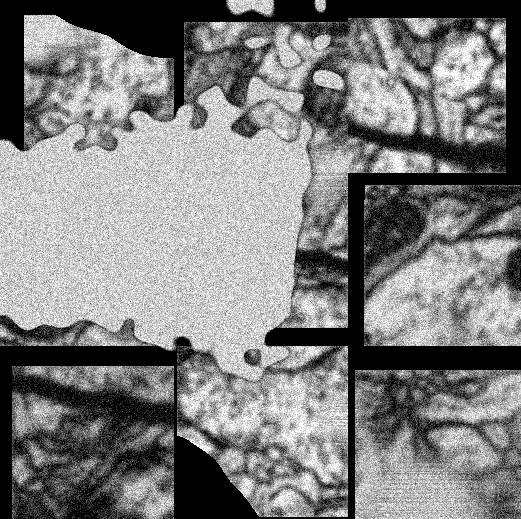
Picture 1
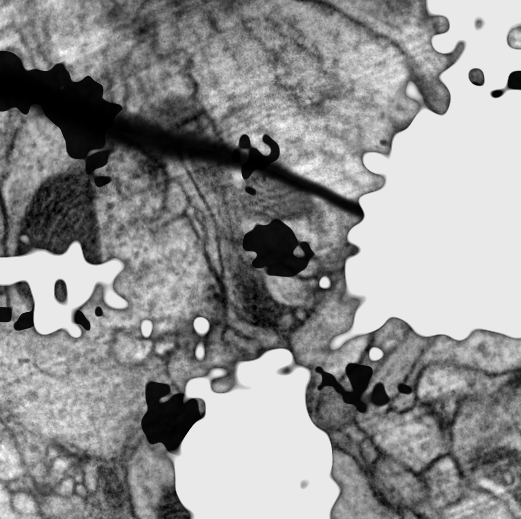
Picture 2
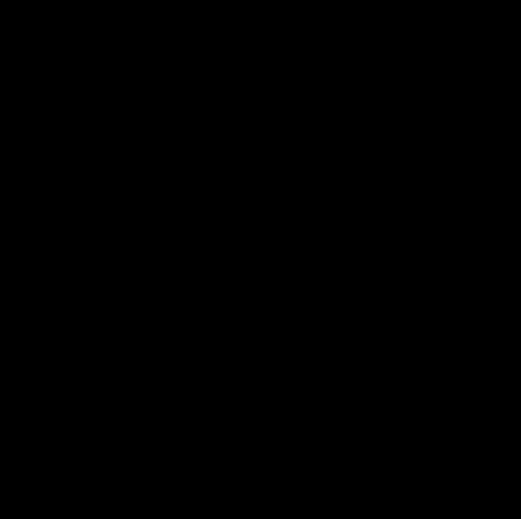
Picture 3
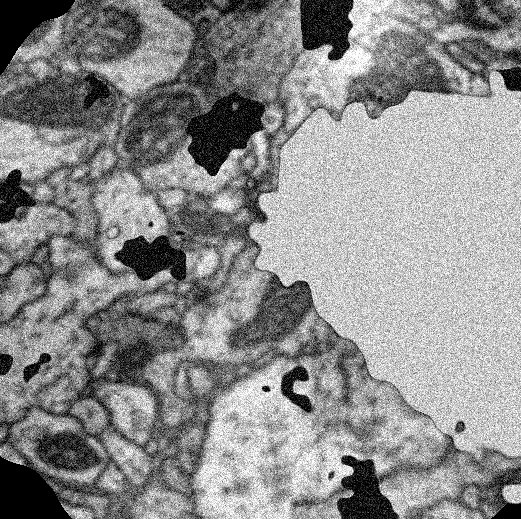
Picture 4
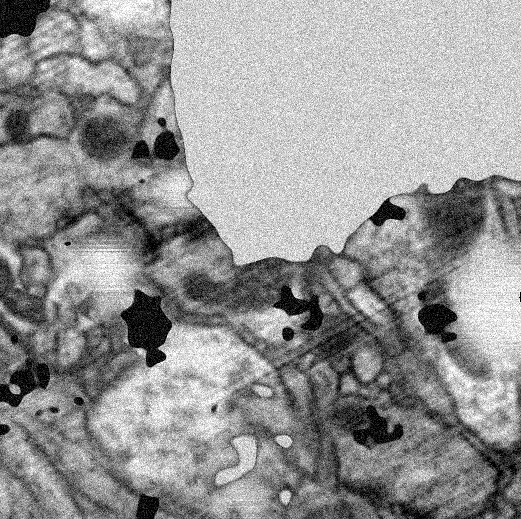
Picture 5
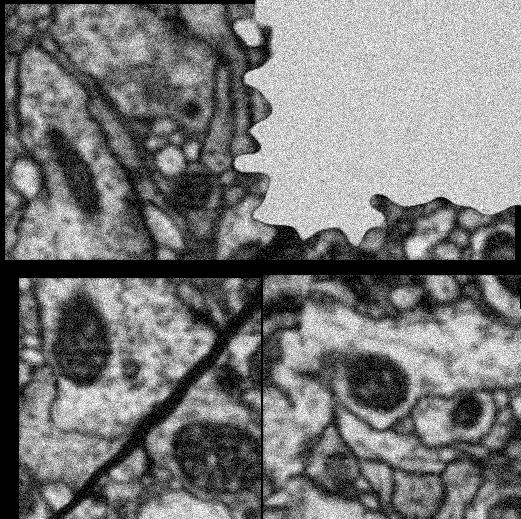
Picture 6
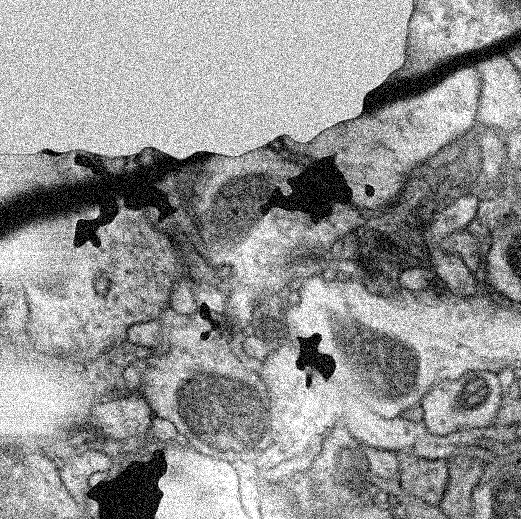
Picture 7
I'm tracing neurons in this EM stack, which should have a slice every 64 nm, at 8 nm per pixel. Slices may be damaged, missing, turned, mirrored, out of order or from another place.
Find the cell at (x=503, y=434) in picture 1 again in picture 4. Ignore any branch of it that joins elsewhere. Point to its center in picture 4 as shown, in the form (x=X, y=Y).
(x=134, y=462)

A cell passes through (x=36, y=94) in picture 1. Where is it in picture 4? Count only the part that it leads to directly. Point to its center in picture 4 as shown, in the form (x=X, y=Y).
(x=94, y=416)

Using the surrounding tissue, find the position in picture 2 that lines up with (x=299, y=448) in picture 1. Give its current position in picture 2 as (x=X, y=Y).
(x=26, y=147)

